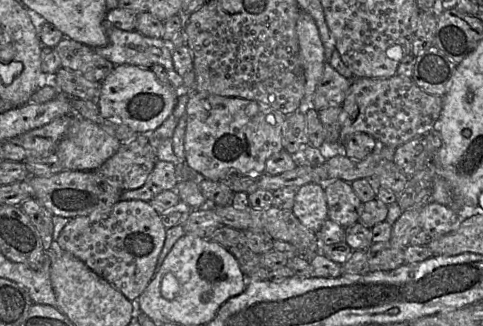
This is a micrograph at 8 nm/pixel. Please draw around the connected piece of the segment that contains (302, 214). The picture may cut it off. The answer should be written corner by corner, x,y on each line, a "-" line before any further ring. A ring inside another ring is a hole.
311,182
299,187
291,211
306,228
318,233
328,219
324,185

